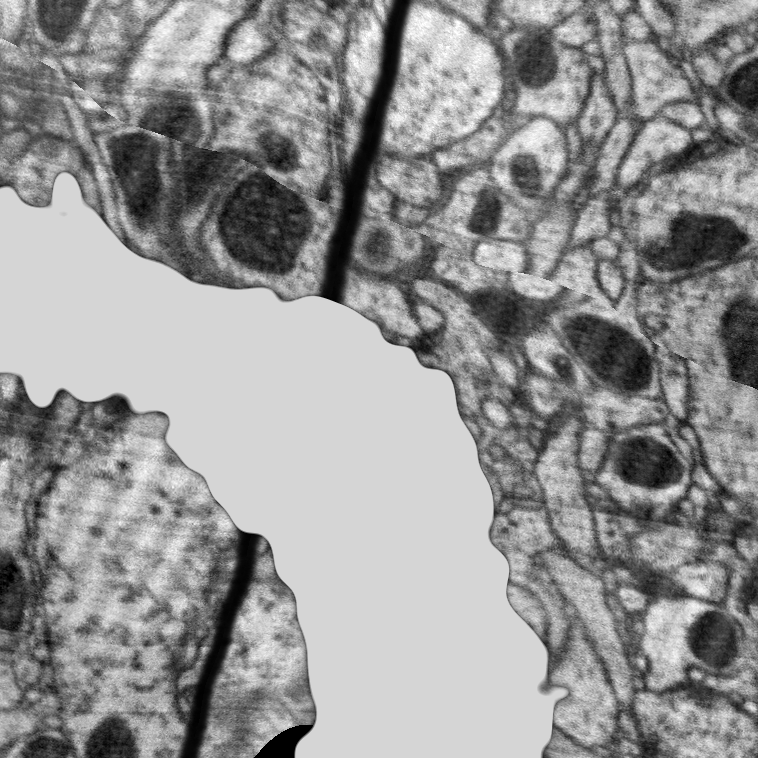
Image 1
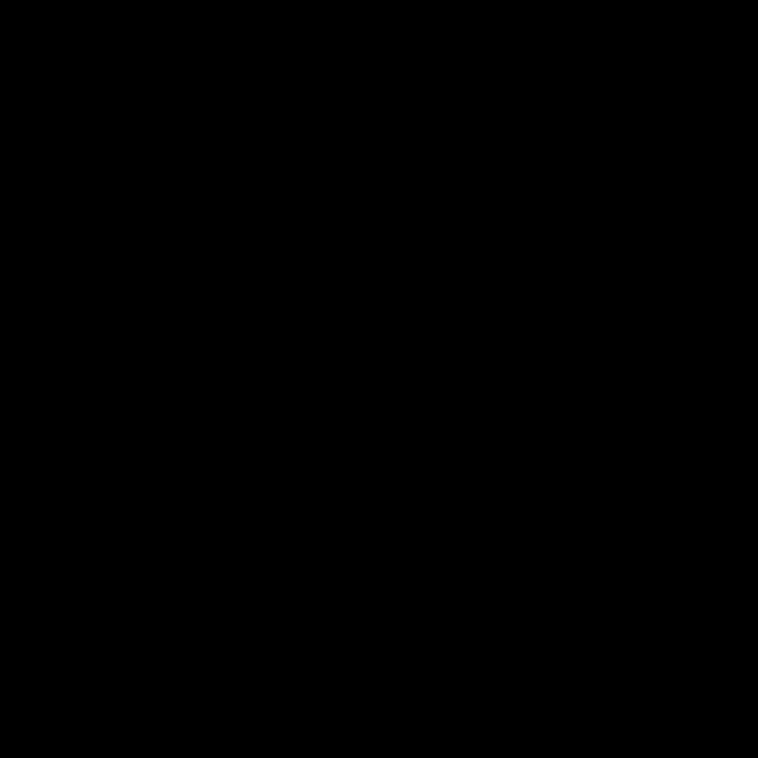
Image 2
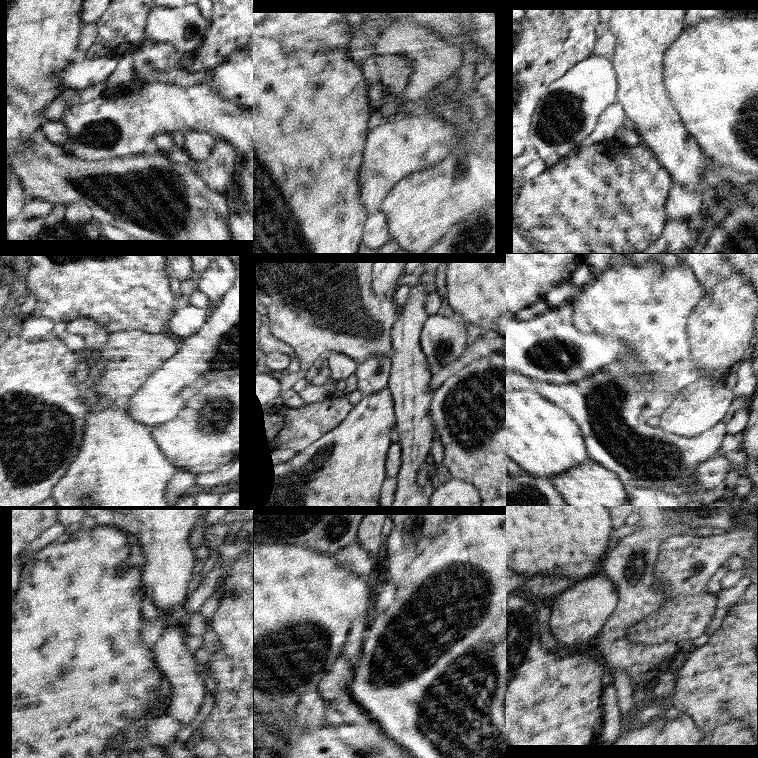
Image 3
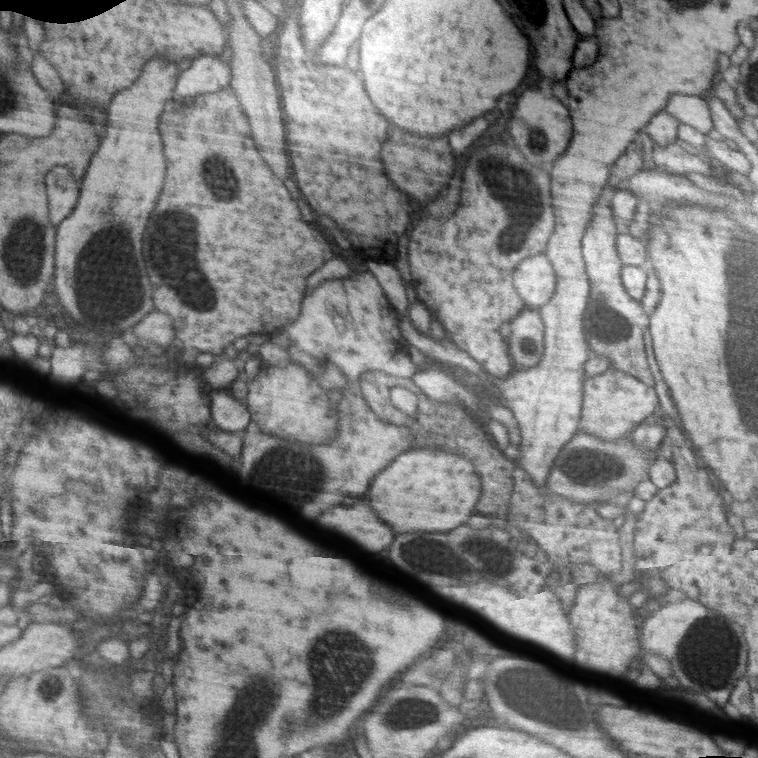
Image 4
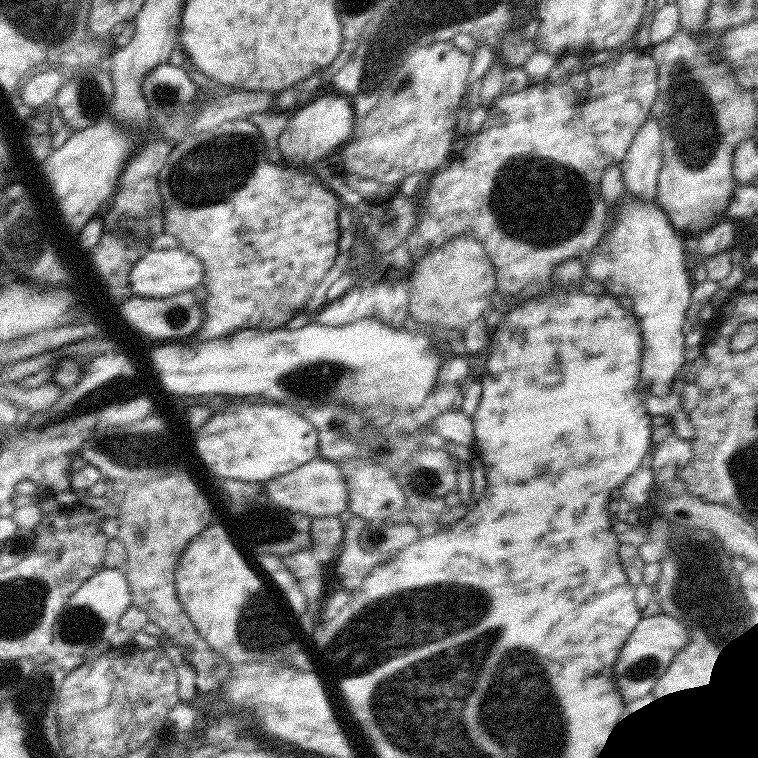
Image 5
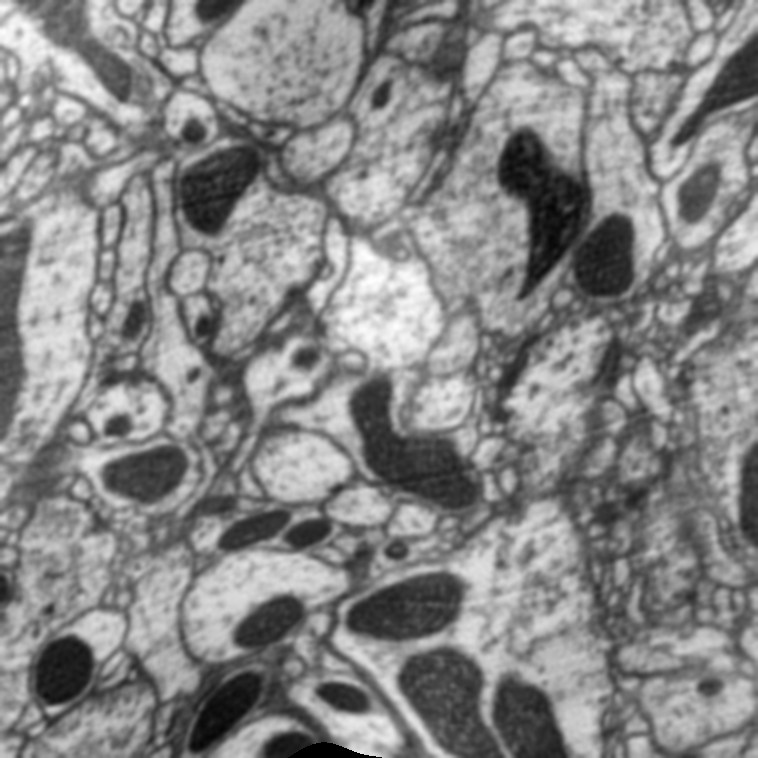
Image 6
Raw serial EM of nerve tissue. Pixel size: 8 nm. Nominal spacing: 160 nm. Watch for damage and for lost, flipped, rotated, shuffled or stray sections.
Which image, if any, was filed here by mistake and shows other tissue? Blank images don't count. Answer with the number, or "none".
none

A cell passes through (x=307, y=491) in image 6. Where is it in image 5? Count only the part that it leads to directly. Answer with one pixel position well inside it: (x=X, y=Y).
(x=257, y=442)

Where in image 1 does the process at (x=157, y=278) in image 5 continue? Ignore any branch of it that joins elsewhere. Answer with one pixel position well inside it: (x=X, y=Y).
(x=499, y=260)

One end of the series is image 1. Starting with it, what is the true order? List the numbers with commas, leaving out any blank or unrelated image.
1, 4, 6, 3, 5

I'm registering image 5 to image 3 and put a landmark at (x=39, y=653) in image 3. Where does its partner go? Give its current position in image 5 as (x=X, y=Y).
(x=526, y=414)

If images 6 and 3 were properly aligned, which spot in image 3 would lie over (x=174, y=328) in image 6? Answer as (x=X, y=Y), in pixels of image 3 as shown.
(x=167, y=39)

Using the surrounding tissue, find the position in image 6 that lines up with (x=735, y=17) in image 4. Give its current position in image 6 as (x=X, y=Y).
(x=1, y=9)

